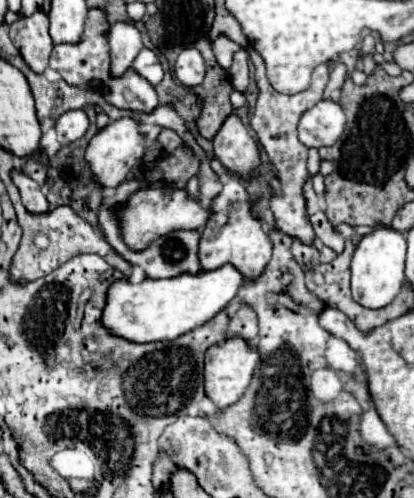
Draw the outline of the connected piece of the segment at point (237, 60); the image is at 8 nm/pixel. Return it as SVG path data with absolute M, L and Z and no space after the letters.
M238 50L238 52L234 54L234 64L232 64L232 68L228 70L228 76L230 76L232 88L238 90L238 92L242 92L242 94L246 94L248 78L250 78L250 74L248 74L248 54L246 54L246 50Z

